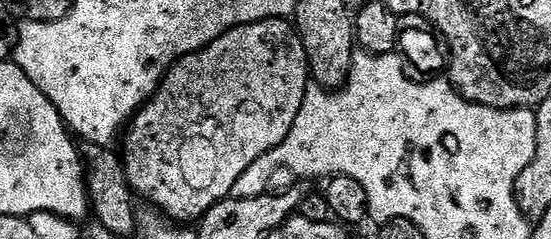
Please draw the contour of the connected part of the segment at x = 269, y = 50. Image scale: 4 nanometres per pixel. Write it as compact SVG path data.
M272 17L266 21L247 23L227 31L207 47L203 47L199 51L176 61L169 68L168 73L165 74L165 78L161 80L161 86L157 88L157 92L133 114L127 126L127 132L123 137L123 142L125 141L123 160L129 186L133 188L134 194L138 198L145 197L141 199L144 199L150 205L154 205L156 209L161 210L172 221L178 223L200 222L208 209L215 207L215 203L219 203L230 196L232 187L239 180L239 175L243 175L243 171L247 171L247 167L251 167L251 163L255 163L255 159L267 155L272 149L279 147L279 143L283 143L283 139L287 139L287 135L295 123L295 115L299 115L299 111L303 107L305 92L309 89L310 84L311 74L309 72L307 51L303 47L301 37L297 34L292 20Z

